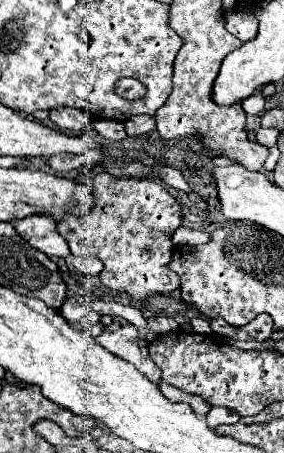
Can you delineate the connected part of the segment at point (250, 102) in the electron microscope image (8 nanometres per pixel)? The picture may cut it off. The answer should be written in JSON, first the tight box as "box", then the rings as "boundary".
{"box":[242,93,264,115],"boundary":[[[254,93],[242,101],[242,107],[244,107],[246,115],[260,115],[264,111],[264,97]]]}

